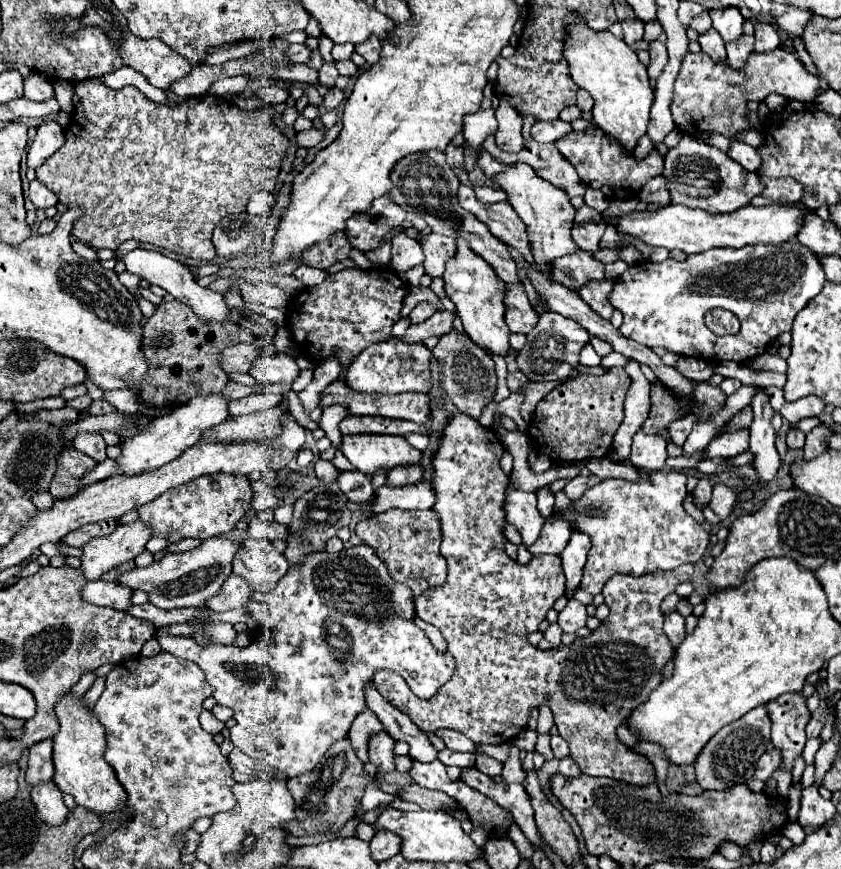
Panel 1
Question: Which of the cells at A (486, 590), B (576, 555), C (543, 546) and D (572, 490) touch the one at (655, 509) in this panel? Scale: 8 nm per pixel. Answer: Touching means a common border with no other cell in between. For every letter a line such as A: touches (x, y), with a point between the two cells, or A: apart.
A: touches (645, 574)
B: touches (586, 554)
C: touches (566, 521)
D: touches (587, 489)

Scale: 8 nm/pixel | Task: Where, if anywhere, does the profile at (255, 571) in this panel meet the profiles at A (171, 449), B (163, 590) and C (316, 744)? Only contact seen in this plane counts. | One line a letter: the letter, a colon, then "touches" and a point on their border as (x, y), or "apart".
A: apart
B: touches (233, 557)
C: touches (278, 580)

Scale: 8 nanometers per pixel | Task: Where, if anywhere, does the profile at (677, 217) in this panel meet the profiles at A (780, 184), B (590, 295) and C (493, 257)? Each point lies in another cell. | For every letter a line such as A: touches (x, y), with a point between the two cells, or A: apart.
A: touches (784, 200)
B: apart
C: apart

